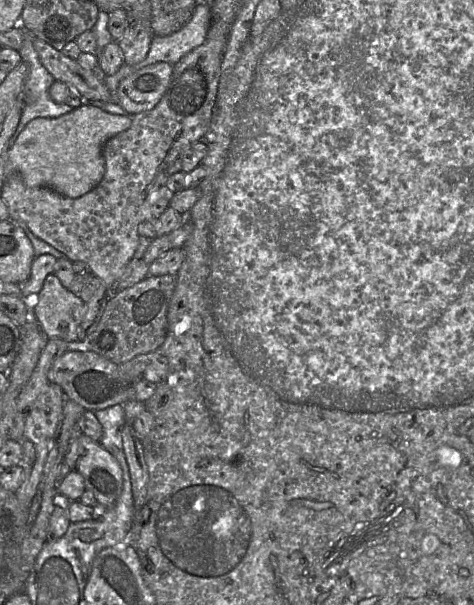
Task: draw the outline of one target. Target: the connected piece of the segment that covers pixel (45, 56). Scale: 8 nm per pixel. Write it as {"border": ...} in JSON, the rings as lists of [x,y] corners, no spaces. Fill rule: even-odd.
{"border":[[[32,36],[32,43],[42,65],[56,81],[73,88],[85,102],[109,102],[110,93],[101,74],[82,68],[77,60],[70,59],[37,37]]]}

